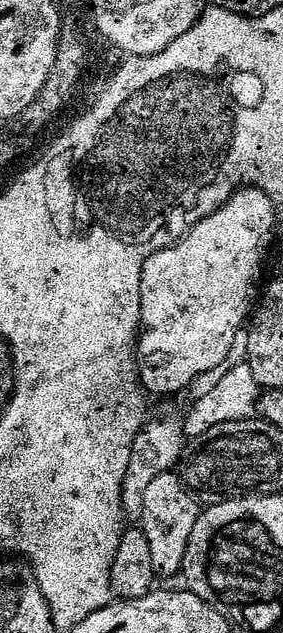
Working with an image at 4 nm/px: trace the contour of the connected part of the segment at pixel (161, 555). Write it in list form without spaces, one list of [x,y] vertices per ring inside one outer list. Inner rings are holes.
[[[159,469],[154,476],[142,485],[140,496],[140,526],[144,537],[148,537],[148,550],[152,556],[152,565],[159,576],[177,576],[182,569],[184,549],[188,545],[188,533],[198,520],[199,504],[194,504],[195,496],[189,487],[170,469]]]

